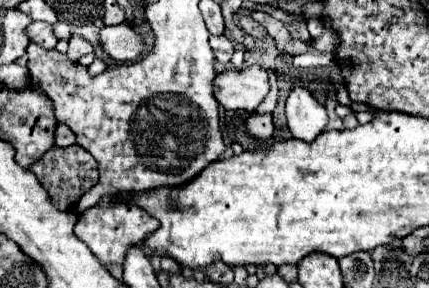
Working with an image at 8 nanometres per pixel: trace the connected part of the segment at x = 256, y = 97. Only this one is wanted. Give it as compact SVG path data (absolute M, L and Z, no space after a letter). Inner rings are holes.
M249 67L243 71L225 71L215 79L215 99L225 109L255 111L269 93L267 71L261 67Z

